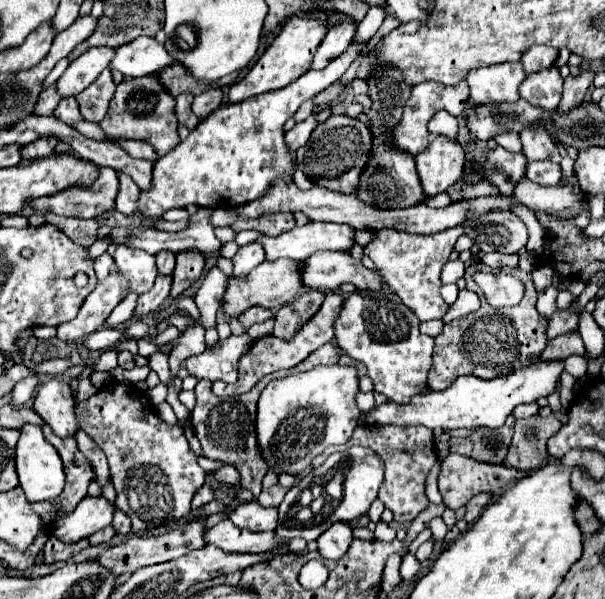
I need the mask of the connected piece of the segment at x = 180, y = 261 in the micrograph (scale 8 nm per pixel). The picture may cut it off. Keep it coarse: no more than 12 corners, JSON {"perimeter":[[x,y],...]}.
{"perimeter":[[192,250],[178,252],[172,298],[202,274],[206,258]]}

